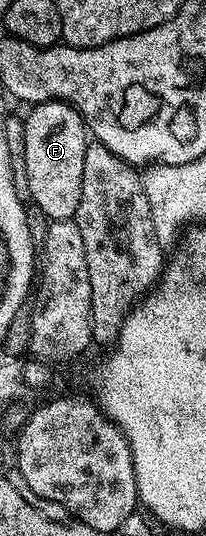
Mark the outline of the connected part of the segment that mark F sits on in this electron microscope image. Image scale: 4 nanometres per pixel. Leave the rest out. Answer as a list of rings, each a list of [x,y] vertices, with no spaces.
[[[61,100],[33,105],[23,119],[25,126],[25,169],[28,173],[28,188],[31,203],[42,209],[51,220],[73,220],[80,206],[80,194],[84,182],[84,154],[88,143],[88,129],[82,116],[73,104]]]

